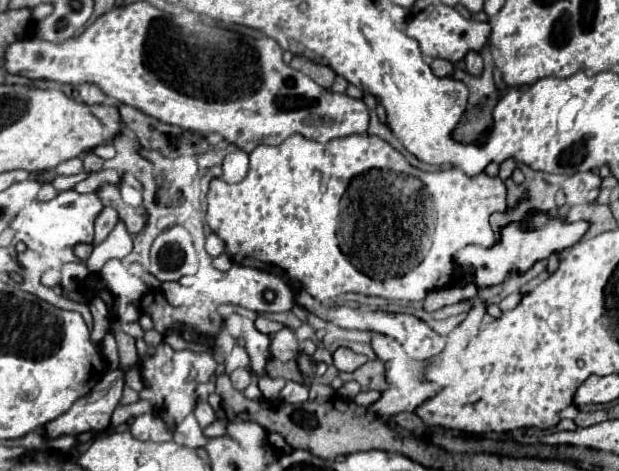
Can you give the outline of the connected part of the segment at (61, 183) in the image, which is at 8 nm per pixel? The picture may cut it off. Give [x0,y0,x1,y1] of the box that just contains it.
[51,170,89,190]

